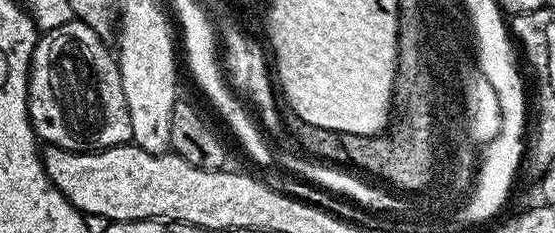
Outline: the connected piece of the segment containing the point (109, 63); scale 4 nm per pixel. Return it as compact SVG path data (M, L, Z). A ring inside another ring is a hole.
M73 19L61 27L46 30L40 36L31 56L31 70L27 80L29 119L40 142L59 145L62 149L94 151L131 141L129 107L121 87L119 62L116 54L107 50L108 42L99 37L84 21Z

